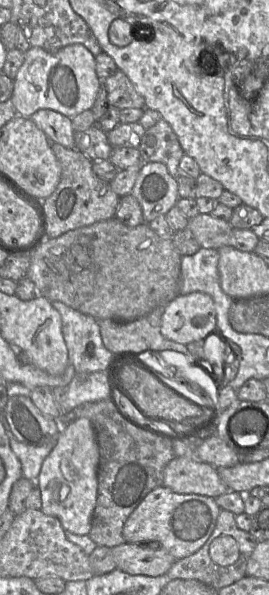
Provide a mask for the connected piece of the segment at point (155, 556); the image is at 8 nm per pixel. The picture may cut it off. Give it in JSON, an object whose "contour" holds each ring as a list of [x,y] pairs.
{"contour":[[[124,543],[111,548],[112,554],[116,561],[117,569],[131,575],[145,575],[157,577],[166,575],[173,564],[175,558],[163,548],[152,548],[148,544]]]}

